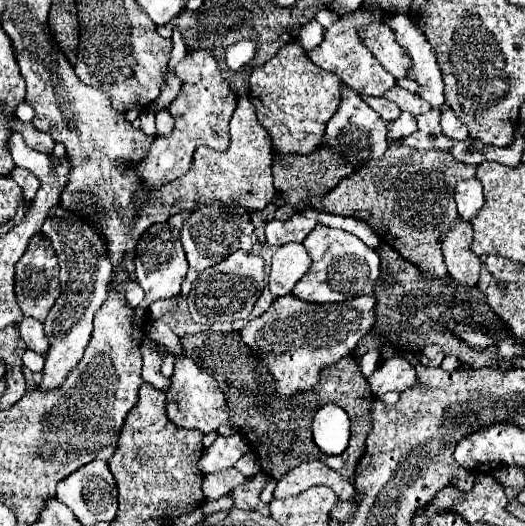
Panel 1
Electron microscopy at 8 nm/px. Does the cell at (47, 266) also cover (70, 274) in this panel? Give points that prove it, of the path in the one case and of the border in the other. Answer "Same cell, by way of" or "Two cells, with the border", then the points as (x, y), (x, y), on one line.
Two cells, with the border (41, 234), (49, 238), (51, 246), (57, 255), (61, 285), (61, 295), (53, 304), (45, 323), (43, 323)

